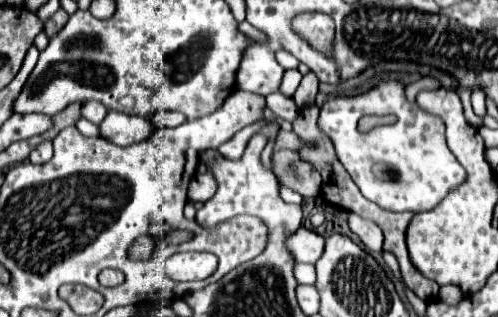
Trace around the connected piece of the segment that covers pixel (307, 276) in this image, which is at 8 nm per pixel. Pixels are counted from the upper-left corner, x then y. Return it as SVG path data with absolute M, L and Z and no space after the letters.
M297 264L295 276L299 278L299 284L315 284L315 266L309 264Z

